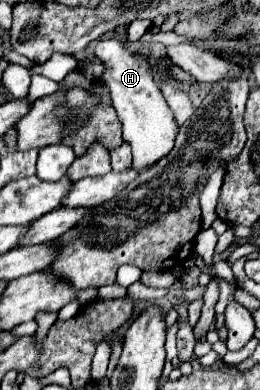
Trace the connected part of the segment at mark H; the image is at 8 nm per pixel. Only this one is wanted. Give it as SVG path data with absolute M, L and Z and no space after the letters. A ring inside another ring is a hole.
M119 38L101 40L95 48L95 54L105 66L99 82L107 86L111 94L113 108L117 110L117 116L123 124L123 140L127 140L133 148L133 164L137 164L139 170L145 170L147 166L155 164L155 160L167 156L167 152L173 148L177 136L173 112L167 106L157 82L153 80L153 66L149 64L147 56L131 54Z

